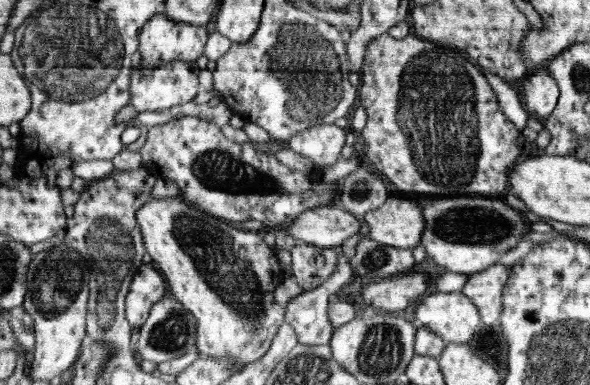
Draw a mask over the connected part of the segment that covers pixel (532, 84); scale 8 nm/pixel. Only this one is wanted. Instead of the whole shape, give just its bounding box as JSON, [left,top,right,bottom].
[523,68,560,121]

